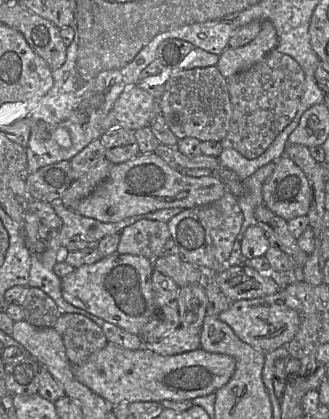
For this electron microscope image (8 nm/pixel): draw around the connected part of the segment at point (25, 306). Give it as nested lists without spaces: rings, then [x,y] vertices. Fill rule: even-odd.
[[[25,286],[17,303],[22,307],[24,320],[36,327],[53,327],[60,309],[54,300],[39,288]]]

